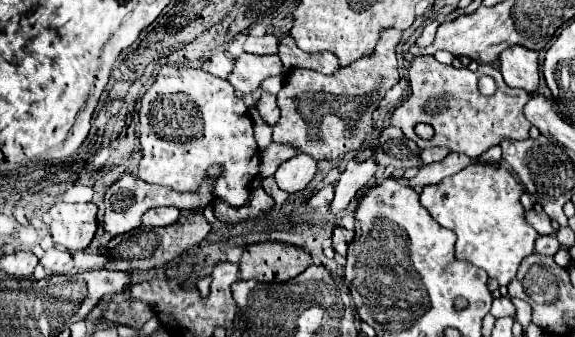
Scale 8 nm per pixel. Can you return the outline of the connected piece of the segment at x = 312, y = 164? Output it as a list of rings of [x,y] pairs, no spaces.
[[[297,154],[285,160],[273,174],[277,186],[285,192],[301,192],[317,172],[317,162],[307,154]]]

